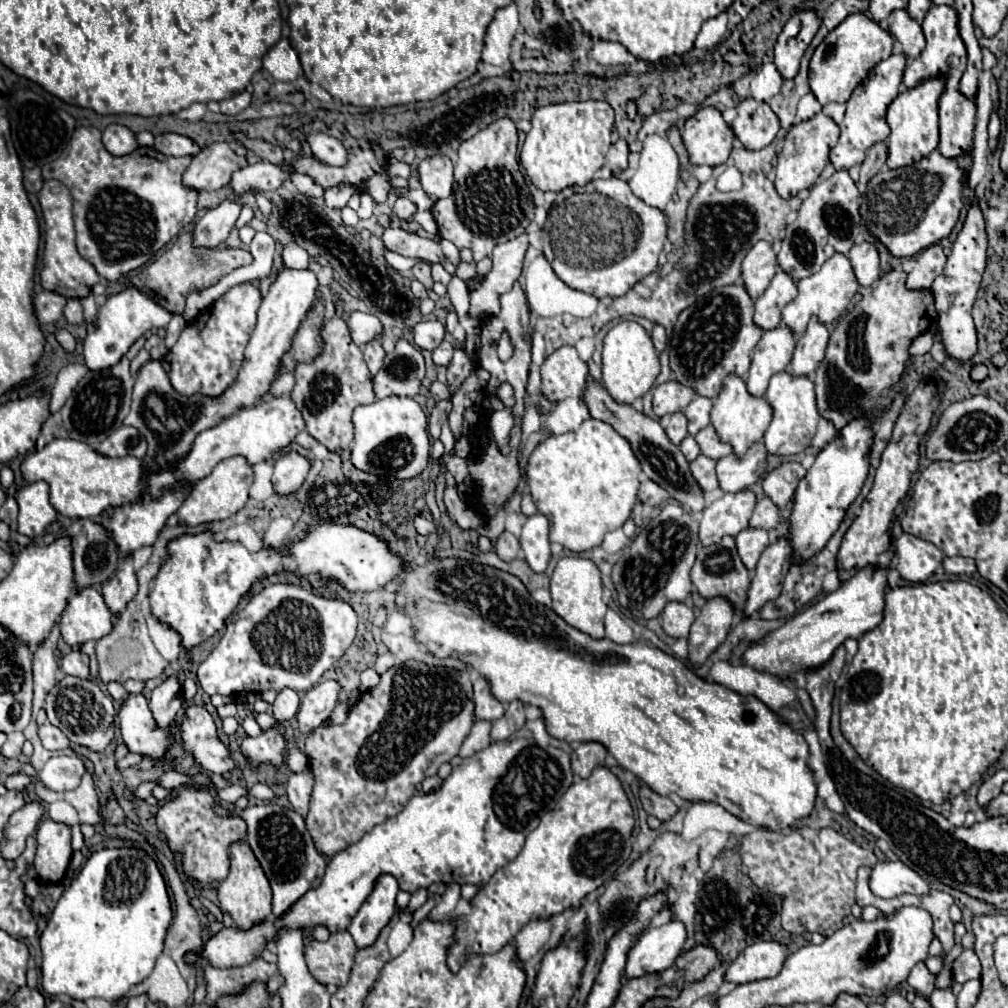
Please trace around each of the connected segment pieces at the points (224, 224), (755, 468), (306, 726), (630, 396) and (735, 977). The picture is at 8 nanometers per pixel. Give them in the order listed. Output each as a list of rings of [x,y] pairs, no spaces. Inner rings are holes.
[[[224,200],[216,208],[206,210],[206,214],[194,224],[194,244],[196,246],[220,246],[240,216],[242,204],[238,200]]]
[[[762,440],[750,446],[742,458],[736,454],[730,454],[726,458],[718,460],[716,474],[720,488],[724,492],[740,492],[754,484],[758,484],[764,474],[768,472],[768,454],[762,446]]]
[[[334,680],[322,682],[320,686],[314,686],[312,690],[308,690],[300,702],[300,710],[296,716],[298,730],[308,736],[322,722],[326,722],[330,712],[334,710],[336,696],[338,696],[338,684]]]
[[[624,320],[616,324],[604,338],[602,348],[602,382],[608,394],[620,404],[632,404],[636,398],[644,396],[660,374],[658,352],[650,340],[650,334],[634,320]]]
[[[756,942],[748,946],[730,964],[726,980],[734,984],[746,984],[762,978],[774,978],[788,956],[788,946],[780,942]]]

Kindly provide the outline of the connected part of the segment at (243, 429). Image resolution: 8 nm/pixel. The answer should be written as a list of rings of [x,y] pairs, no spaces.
[[[290,396],[270,398],[254,408],[244,408],[230,418],[224,418],[218,426],[200,432],[186,452],[184,460],[178,460],[162,470],[146,470],[140,458],[106,458],[86,442],[74,442],[70,438],[54,440],[44,450],[32,452],[22,462],[22,476],[26,482],[44,480],[50,484],[52,506],[68,518],[94,518],[106,510],[106,506],[124,506],[138,502],[138,498],[162,498],[166,490],[182,490],[198,480],[206,478],[212,468],[232,456],[244,456],[250,466],[270,460],[276,452],[290,446],[296,436],[306,430],[306,420]]]

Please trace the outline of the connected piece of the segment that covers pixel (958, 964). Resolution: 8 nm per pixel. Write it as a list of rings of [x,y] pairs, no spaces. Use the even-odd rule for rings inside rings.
[[[964,950],[952,962],[952,980],[954,982],[968,982],[980,978],[980,960],[974,950]]]

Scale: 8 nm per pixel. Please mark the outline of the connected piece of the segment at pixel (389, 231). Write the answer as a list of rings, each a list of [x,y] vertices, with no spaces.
[[[386,228],[382,234],[382,244],[386,250],[398,252],[400,256],[424,258],[424,260],[432,260],[432,262],[438,262],[444,258],[438,242],[434,242],[430,238],[422,238],[416,232],[400,230],[400,228]]]

